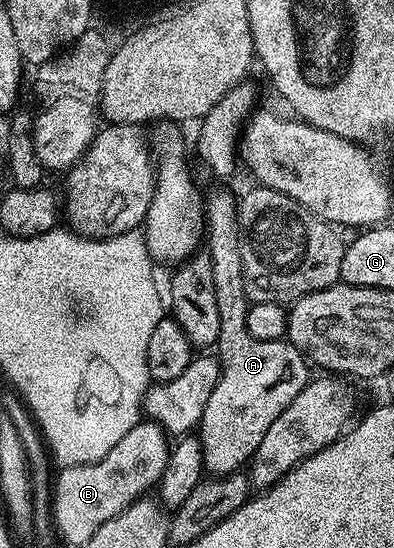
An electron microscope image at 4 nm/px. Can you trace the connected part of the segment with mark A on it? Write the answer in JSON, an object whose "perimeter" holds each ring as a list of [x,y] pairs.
{"perimeter":[[[220,189],[212,201],[203,202],[202,208],[206,245],[214,267],[214,295],[218,298],[220,326],[214,353],[220,362],[220,378],[214,391],[210,391],[210,399],[206,399],[198,436],[204,448],[205,470],[212,475],[223,475],[243,470],[251,462],[270,423],[294,403],[294,395],[308,385],[310,372],[305,354],[287,340],[254,339],[246,327],[250,302],[242,275],[242,230],[237,198]]]}

